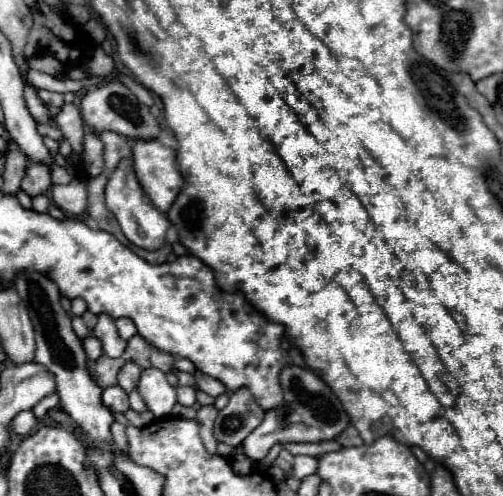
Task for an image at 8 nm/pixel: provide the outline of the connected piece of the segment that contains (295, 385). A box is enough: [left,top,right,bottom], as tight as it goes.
[242,365,350,461]

